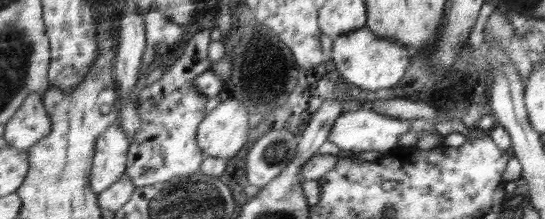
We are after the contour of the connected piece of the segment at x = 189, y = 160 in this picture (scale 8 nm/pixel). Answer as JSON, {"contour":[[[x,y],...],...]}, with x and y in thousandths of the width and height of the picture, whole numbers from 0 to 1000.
{"contour":[[[365,123],[343,187],[336,251],[321,297],[292,370],[259,416],[253,511],[261,557],[239,662],[229,790],[250,849],[345,804],[367,772],[374,717],[360,616],[367,553],[380,521],[376,470],[382,452],[354,397],[354,365],[385,315],[389,283],[380,260],[383,196],[383,132]]]}

